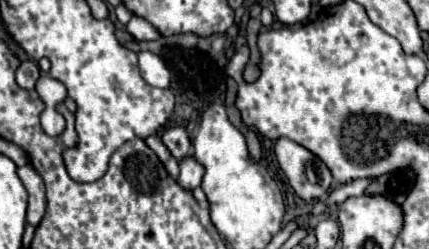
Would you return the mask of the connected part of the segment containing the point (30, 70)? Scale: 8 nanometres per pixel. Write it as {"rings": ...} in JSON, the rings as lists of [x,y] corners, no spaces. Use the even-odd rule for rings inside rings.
{"rings":[[[34,60],[22,62],[22,64],[18,66],[18,70],[16,70],[16,84],[18,84],[20,88],[32,90],[38,78],[40,78],[40,68],[38,68],[38,64],[36,64]]]}

